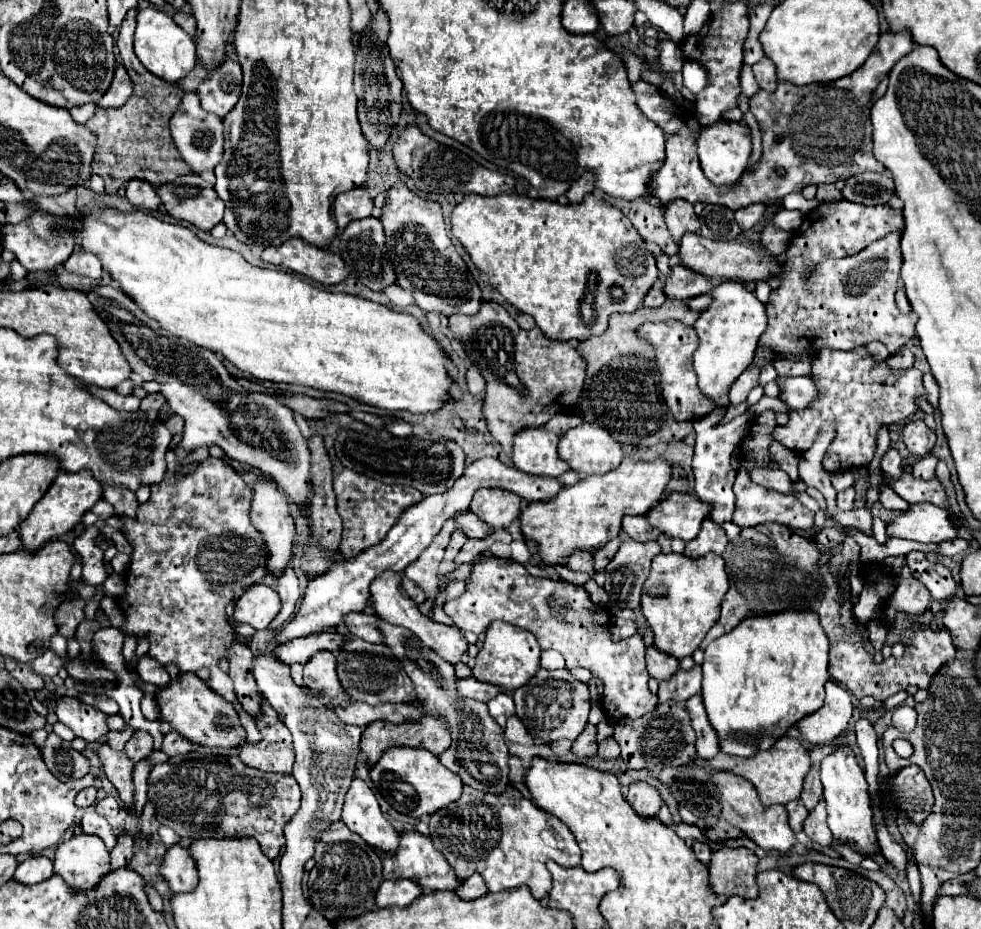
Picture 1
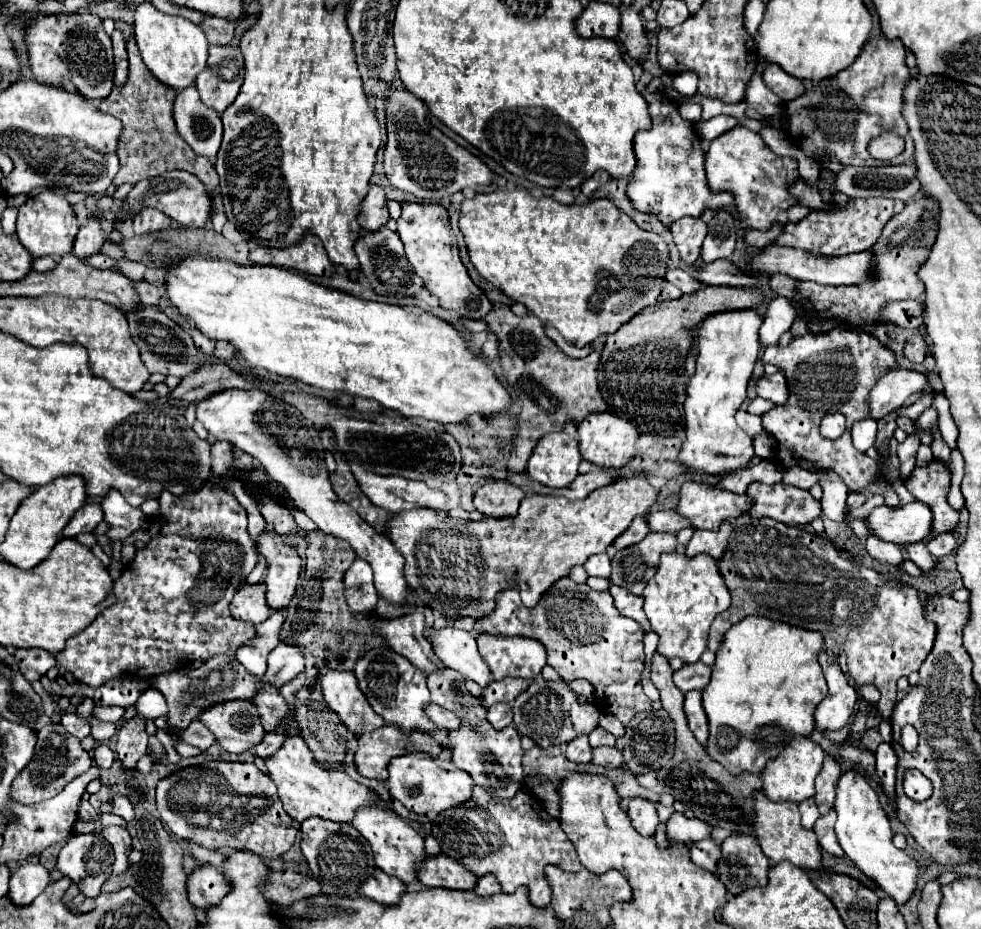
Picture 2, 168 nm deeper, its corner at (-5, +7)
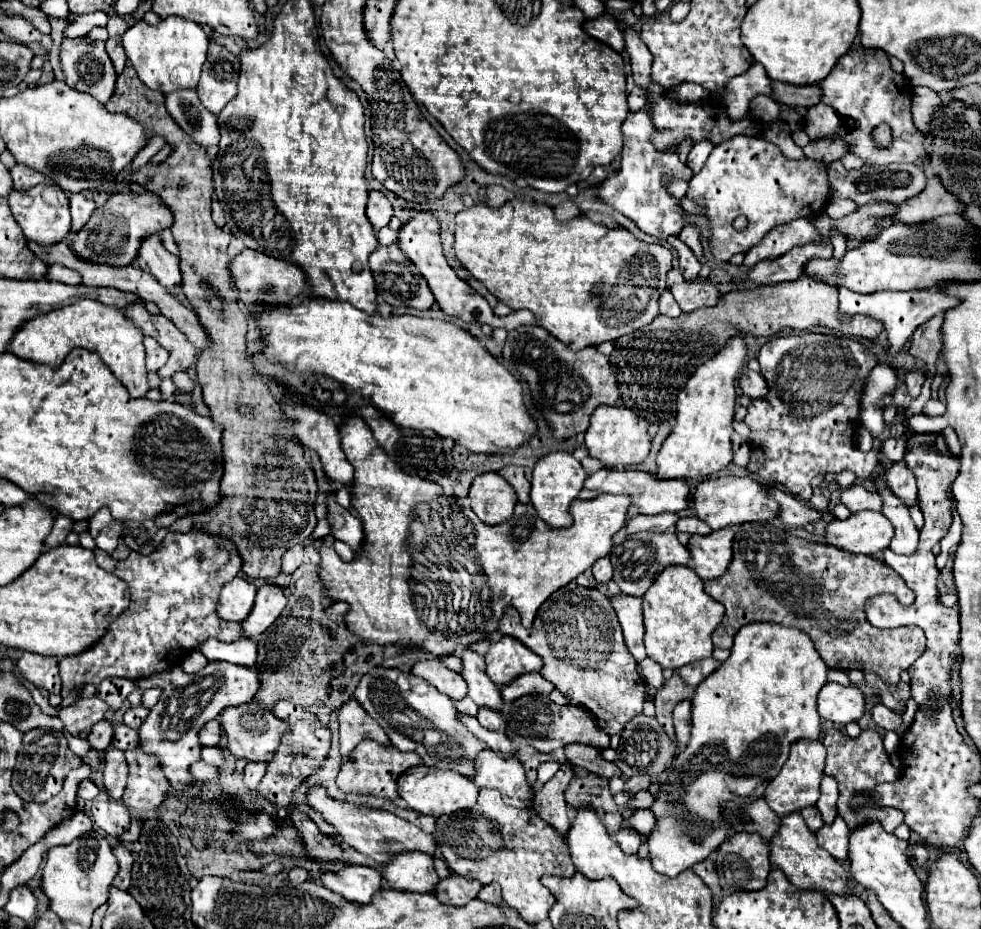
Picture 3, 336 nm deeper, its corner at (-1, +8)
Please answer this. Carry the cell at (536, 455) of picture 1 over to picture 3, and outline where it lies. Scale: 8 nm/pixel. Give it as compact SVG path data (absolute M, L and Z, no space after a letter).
M555 451L555 453L549 453L537 461L537 465L533 469L533 479L531 479L531 503L537 509L537 515L551 529L569 527L573 523L569 509L571 509L571 503L579 497L585 479L587 479L585 469L571 453Z

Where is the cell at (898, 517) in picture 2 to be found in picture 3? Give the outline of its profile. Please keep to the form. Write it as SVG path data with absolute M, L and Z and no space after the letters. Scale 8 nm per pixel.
M861 511L849 519L833 519L825 525L825 545L839 547L851 555L875 555L887 549L893 537L893 527L883 513Z

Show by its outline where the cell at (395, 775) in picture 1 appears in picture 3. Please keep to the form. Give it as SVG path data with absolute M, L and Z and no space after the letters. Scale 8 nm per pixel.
M431 769L429 775L419 775L419 773L403 773L397 781L399 787L399 797L405 801L405 805L417 813L431 815L431 817L441 817L457 811L469 811L477 803L477 793L479 787L475 783L455 771L443 771L443 769Z

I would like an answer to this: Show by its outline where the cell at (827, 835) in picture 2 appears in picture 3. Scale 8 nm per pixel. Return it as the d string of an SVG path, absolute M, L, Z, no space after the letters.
M837 817L831 825L823 825L817 833L817 841L823 849L827 849L835 859L847 859L847 835L849 827L847 823Z

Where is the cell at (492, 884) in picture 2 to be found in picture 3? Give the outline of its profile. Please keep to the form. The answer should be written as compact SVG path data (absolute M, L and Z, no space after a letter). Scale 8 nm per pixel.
M491 883L487 887L483 887L483 891L479 893L479 899L485 903L493 903L493 905L501 905L503 897L501 897L501 887L497 883Z

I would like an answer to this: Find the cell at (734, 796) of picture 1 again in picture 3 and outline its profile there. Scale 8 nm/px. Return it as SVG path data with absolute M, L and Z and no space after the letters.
M791 813L781 819L779 833L771 839L771 865L779 867L795 887L815 889L835 895L851 893L851 889L847 887L849 873L823 847L819 847L815 835L803 823L801 813Z

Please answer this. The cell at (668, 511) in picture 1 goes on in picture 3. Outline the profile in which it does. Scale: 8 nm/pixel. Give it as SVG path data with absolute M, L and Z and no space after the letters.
M713 477L705 479L697 485L697 493L693 499L695 513L703 519L711 529L723 529L729 525L741 525L751 521L763 521L779 515L779 503L769 497L769 487L753 481L751 477Z

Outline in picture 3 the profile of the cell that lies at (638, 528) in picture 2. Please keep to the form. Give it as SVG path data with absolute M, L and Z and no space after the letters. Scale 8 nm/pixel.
M659 513L659 515L637 515L635 519L631 519L627 523L627 533L639 533L639 531L655 531L655 533L663 533L675 527L675 523L679 521L677 513Z

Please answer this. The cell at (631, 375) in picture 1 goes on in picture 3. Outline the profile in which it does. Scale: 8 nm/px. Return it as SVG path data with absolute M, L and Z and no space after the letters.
M807 275L791 283L733 291L721 295L715 307L681 313L677 319L659 315L647 327L617 339L617 347L611 353L611 365L621 391L617 405L633 409L647 423L661 423L661 435L667 437L669 429L675 425L675 399L679 389L685 387L695 367L705 363L705 359L711 359L711 355L717 355L719 347L725 347L731 337L749 333L753 337L773 337L783 329L805 331L813 325L865 339L877 339L877 335L885 329L881 321L867 315L841 315L837 289Z

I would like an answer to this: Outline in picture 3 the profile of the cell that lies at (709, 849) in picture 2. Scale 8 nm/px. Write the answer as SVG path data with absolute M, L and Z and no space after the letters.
M705 859L705 861L697 863L697 865L693 865L691 869L703 879L703 883L711 889L713 899L717 901L717 899L721 897L721 887L719 887L719 877L717 877L717 871L715 871L715 863L713 863L713 859Z

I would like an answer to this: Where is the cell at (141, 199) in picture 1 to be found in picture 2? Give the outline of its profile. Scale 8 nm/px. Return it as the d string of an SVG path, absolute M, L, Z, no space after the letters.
M143 208L139 214L135 214L133 218L133 230L135 234L143 234L143 232L157 232L169 228L169 216L155 210L155 208Z

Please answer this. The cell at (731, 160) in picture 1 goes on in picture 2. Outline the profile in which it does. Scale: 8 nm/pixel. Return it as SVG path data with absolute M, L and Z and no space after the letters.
M735 126L731 132L711 140L705 154L705 172L709 188L715 192L733 192L735 206L743 218L745 228L767 230L773 222L787 222L787 208L795 204L787 186L797 180L797 162L793 158L775 156L759 134L745 126Z

